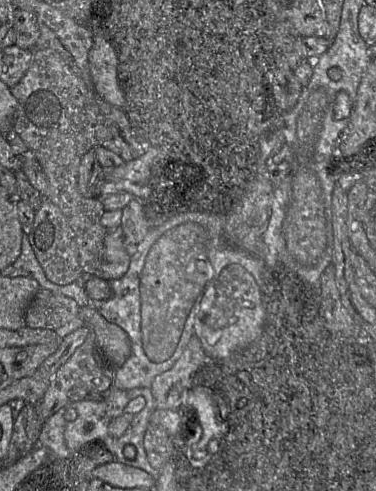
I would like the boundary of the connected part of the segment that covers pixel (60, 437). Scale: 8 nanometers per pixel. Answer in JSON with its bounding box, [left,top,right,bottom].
[38,408,78,461]

